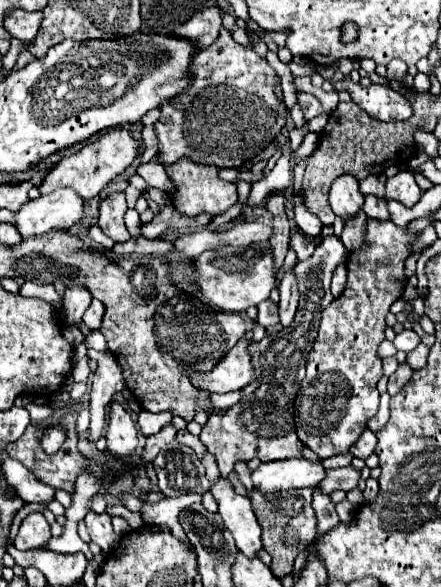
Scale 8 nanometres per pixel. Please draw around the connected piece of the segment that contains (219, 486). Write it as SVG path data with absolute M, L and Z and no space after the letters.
M218 479L212 483L210 493L218 501L218 513L222 515L228 531L236 539L236 547L250 559L258 557L262 549L262 531L252 511L252 503L248 497L238 495L228 479Z

